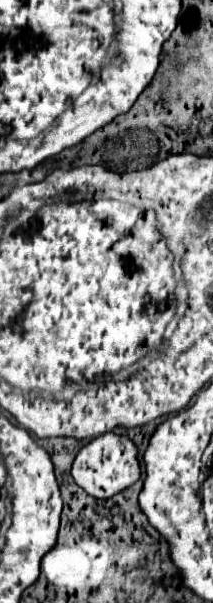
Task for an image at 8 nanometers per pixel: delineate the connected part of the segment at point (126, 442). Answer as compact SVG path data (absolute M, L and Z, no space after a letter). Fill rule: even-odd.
M105 433L97 439L89 441L75 457L73 471L71 471L75 483L83 487L91 497L95 499L109 499L117 493L131 487L141 477L141 465L137 457L137 445L127 435L117 433Z

